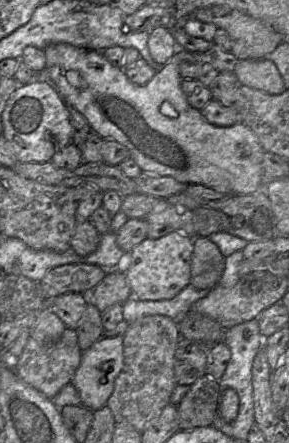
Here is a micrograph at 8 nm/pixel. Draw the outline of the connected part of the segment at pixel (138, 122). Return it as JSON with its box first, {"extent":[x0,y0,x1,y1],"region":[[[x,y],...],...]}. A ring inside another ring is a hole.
{"extent":[44,43,265,196],"region":[[[55,43],[50,44],[44,48],[46,57],[46,68],[49,72],[49,82],[57,89],[61,97],[66,102],[67,106],[74,107],[79,111],[90,124],[93,132],[97,133],[105,140],[115,140],[125,146],[129,153],[130,158],[133,159],[142,172],[151,175],[158,175],[163,177],[171,177],[175,180],[186,185],[199,184],[213,190],[227,194],[230,196],[250,195],[262,190],[262,162],[265,150],[261,145],[258,137],[254,132],[244,123],[239,123],[230,127],[219,127],[209,123],[202,115],[201,111],[193,108],[187,102],[187,99],[181,89],[181,81],[183,80],[179,73],[179,66],[184,60],[188,61],[206,61],[206,54],[192,53],[183,49],[178,49],[176,53],[168,60],[165,65],[162,65],[160,70],[157,71],[155,76],[144,85],[137,85],[131,82],[123,69],[113,66],[102,54],[101,51],[85,49],[76,47],[68,43]]]}

